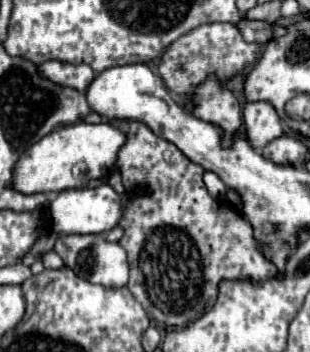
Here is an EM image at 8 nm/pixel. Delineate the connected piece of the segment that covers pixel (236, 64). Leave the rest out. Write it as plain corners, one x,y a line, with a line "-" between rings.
205,23
181,35
175,43
169,45
169,49
165,51
159,63
159,73
167,83
171,95
175,99
185,101
193,91
193,87
203,83
209,73
215,73
221,81
227,81
227,77
239,73
243,67
253,63
259,55
261,55
259,45
245,43
233,23

